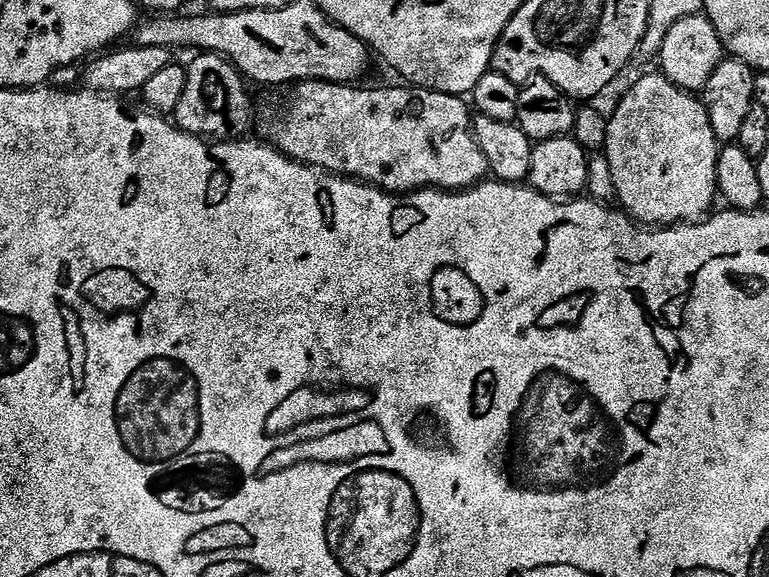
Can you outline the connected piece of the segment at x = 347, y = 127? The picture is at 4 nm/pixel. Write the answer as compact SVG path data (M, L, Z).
M325 80L297 83L288 96L288 104L273 110L272 121L264 128L267 143L300 164L335 172L393 194L418 192L421 188L458 192L481 183L489 175L486 158L472 137L473 113L461 97L415 86L360 87L364 86L331 84Z

